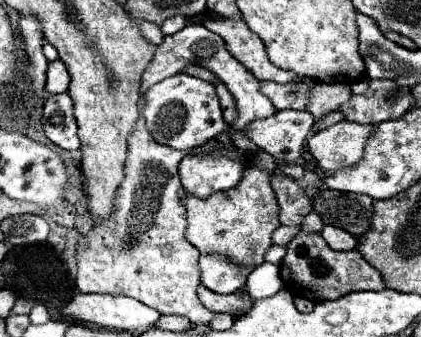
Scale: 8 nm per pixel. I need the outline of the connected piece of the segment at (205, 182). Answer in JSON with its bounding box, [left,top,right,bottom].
[179,154,245,198]

